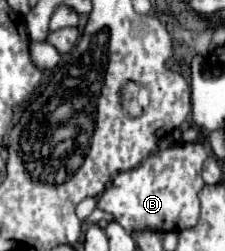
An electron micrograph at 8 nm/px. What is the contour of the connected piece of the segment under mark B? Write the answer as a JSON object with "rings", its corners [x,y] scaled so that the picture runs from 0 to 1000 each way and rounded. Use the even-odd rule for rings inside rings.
{"rings":[[[893,562],[707,594],[618,665],[511,697],[493,737],[440,785],[440,833],[502,857],[573,928],[636,912],[724,928],[840,912],[884,873],[884,761],[911,737],[893,713],[893,665],[920,625],[929,602]]]}

